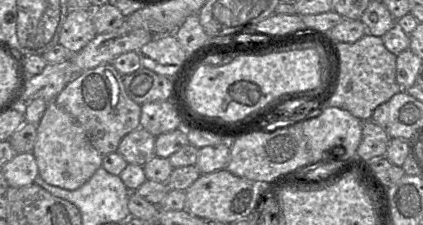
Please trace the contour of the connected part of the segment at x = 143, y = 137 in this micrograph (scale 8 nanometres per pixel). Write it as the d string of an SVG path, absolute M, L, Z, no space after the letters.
M139 127L122 138L117 152L128 164L144 166L155 156L155 136Z

